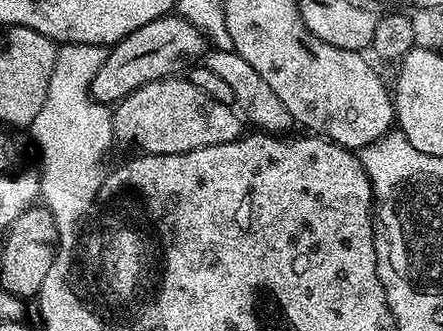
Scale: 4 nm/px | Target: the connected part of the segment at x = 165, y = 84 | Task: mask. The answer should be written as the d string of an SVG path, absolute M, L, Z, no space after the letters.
M182 76L145 82L121 98L112 113L115 139L119 143L127 142L130 146L138 145L137 149L144 154L196 152L196 148L228 144L241 138L244 133L243 119L234 106L212 100L208 92L200 92L194 82Z

